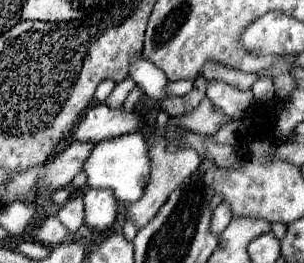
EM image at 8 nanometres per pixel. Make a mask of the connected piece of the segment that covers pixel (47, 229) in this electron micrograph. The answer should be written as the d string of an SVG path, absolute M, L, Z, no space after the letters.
M45 217L45 219L37 225L37 229L33 231L33 235L35 235L37 241L41 241L41 243L45 243L45 245L57 245L57 243L61 243L69 233L67 233L65 225L63 225L57 217Z

